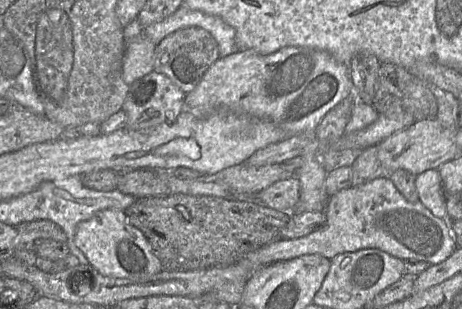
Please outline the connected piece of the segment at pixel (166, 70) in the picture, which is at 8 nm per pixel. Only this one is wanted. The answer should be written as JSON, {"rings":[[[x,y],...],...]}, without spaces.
{"rings":[[[186,27],[169,34],[156,45],[153,70],[167,76],[187,94],[219,57],[217,42],[208,31],[199,27]]]}

